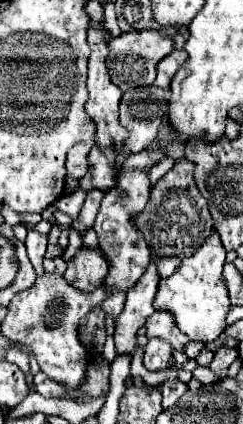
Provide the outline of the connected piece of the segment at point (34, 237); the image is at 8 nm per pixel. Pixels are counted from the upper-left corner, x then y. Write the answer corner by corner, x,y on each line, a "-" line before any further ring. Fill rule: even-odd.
28,231
28,237
26,237
28,259
30,259
30,263
34,265
38,277
44,273
42,259
44,259
44,253
46,253
46,245
48,245
48,243
46,243
46,235
40,235
38,231

